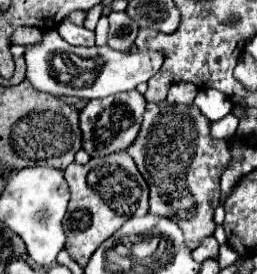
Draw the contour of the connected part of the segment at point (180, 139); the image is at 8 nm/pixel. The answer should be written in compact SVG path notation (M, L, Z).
M168 101L146 103L140 133L126 153L134 159L136 167L140 169L142 177L150 187L150 213L174 219L178 227L184 231L186 243L192 249L196 249L208 235L214 235L214 209L220 201L220 177L232 161L232 155L230 141L216 139L210 135L210 119L206 119L196 105L174 105Z

